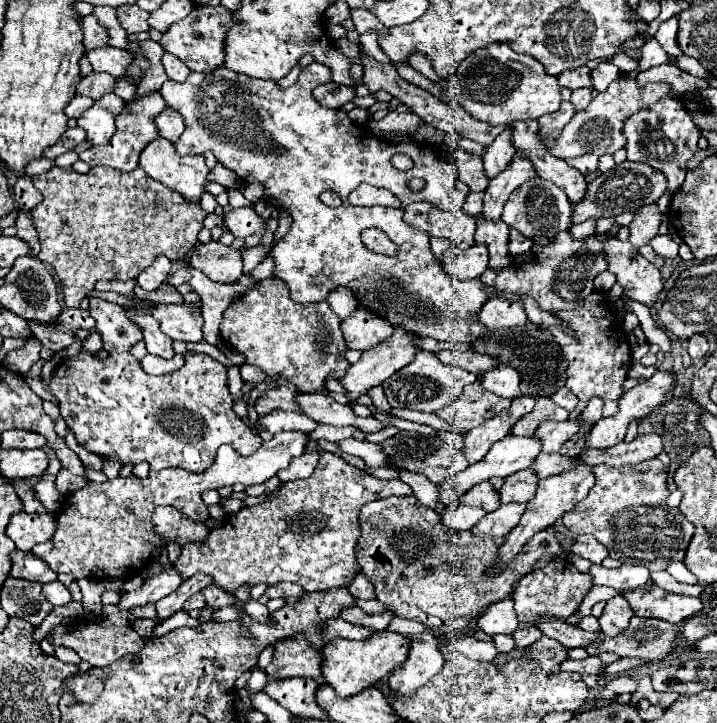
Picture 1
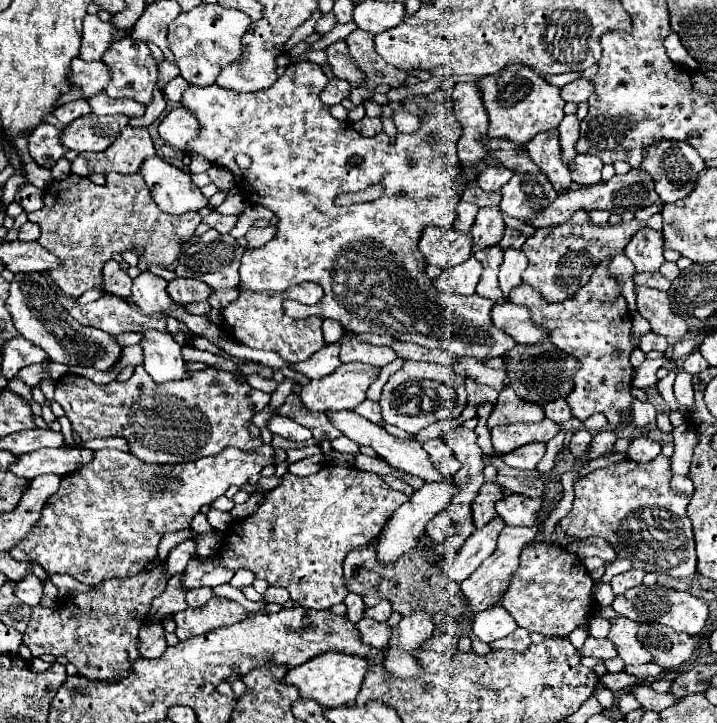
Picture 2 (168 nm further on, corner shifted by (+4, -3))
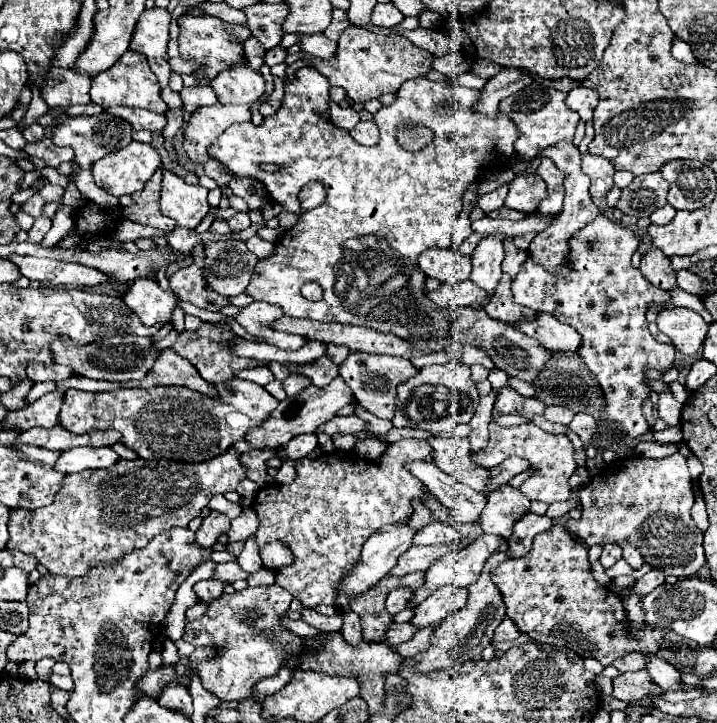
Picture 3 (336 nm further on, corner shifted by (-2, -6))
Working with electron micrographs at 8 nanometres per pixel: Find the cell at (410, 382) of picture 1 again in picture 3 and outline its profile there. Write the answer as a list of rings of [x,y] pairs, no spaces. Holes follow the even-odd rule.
[[[448,361],[444,365],[422,367],[414,379],[398,385],[398,407],[394,427],[420,427],[432,433],[448,433],[460,423],[468,423],[478,407],[478,389],[470,379],[470,367]]]

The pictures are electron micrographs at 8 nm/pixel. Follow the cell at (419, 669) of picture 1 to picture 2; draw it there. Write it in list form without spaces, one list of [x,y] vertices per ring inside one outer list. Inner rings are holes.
[[[414,610],[410,616],[404,616],[400,624],[392,630],[392,638],[386,654],[386,668],[392,676],[412,678],[420,672],[416,658],[410,654],[420,648],[420,642],[432,636],[432,614],[424,610]]]

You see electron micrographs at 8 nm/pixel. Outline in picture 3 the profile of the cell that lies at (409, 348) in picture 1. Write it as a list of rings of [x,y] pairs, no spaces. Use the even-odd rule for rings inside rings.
[[[336,377],[330,385],[326,387],[314,387],[308,385],[306,389],[302,389],[298,395],[294,397],[286,397],[284,401],[280,401],[280,405],[270,413],[270,417],[256,429],[252,429],[246,435],[246,441],[250,441],[256,449],[266,449],[266,447],[282,447],[286,445],[292,437],[302,435],[302,433],[314,433],[318,429],[318,425],[330,421],[332,417],[336,417],[336,413],[340,409],[344,409],[346,405],[354,403],[354,393],[350,393],[350,387],[346,385],[346,381],[342,377]]]

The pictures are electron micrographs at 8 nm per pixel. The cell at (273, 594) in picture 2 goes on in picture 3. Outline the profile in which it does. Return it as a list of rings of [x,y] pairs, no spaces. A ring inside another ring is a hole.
[[[246,587],[244,591],[236,591],[232,595],[222,595],[208,605],[206,615],[190,621],[186,625],[184,641],[192,645],[216,645],[220,649],[220,657],[210,663],[200,663],[198,673],[204,689],[218,695],[222,701],[244,701],[250,695],[250,687],[258,683],[258,679],[266,679],[276,675],[282,667],[282,655],[290,651],[298,651],[302,647],[300,637],[290,637],[290,631],[280,627],[280,617],[288,611],[292,595],[278,587]],[[256,631],[264,631],[266,637],[258,637]]]

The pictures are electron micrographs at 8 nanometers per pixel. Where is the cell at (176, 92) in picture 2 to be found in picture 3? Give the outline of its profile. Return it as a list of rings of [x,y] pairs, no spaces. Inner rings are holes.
[[[204,85],[204,87],[184,87],[180,91],[180,97],[182,97],[182,107],[192,113],[194,109],[202,107],[202,105],[214,105],[218,103],[218,97],[214,95],[214,89],[210,85]]]

